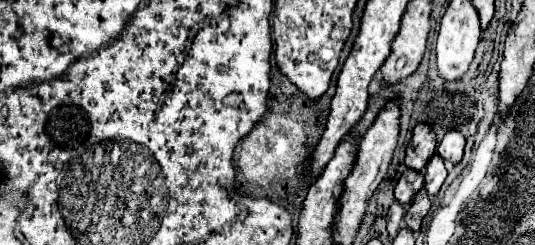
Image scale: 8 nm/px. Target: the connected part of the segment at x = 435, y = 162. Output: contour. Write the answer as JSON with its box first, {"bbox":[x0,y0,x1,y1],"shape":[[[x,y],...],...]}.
{"bbox":[424,154,446,196],"shape":[[[434,154],[434,158],[426,164],[426,172],[424,172],[424,188],[428,192],[428,196],[436,196],[440,186],[446,180],[446,168],[444,162],[438,154]]]}

